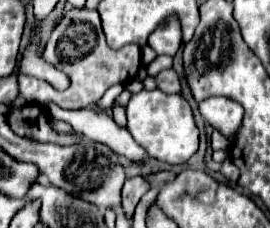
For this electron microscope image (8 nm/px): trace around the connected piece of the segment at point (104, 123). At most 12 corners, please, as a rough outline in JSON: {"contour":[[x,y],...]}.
{"contour":[[48,103],[52,119],[76,133],[144,163],[148,159],[126,127],[100,107],[60,109]]}

